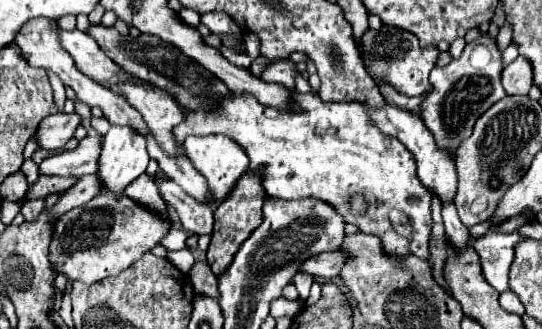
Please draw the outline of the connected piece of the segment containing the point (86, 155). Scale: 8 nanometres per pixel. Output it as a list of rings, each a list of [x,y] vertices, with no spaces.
[[[90,118],[82,120],[81,125],[88,132],[87,138],[81,140],[79,148],[73,152],[63,152],[51,158],[45,158],[39,164],[39,174],[45,176],[85,176],[97,172],[97,158],[101,150],[101,136],[93,130]]]

